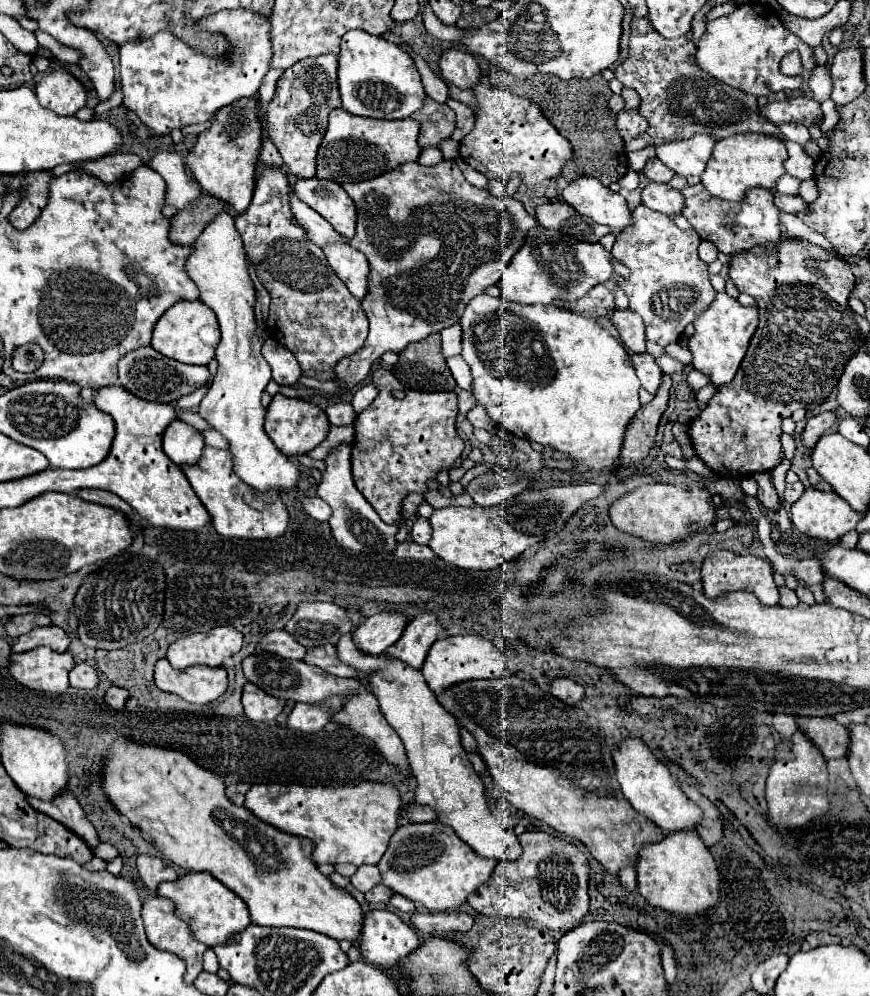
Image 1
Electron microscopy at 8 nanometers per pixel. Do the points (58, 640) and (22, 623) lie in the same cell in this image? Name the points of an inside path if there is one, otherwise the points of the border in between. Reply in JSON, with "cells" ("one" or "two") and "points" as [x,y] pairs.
{"cells":"two","points":[[14,639],[19,638],[22,634],[27,634],[28,632],[30,632],[31,629],[34,629],[36,626],[51,625]]}

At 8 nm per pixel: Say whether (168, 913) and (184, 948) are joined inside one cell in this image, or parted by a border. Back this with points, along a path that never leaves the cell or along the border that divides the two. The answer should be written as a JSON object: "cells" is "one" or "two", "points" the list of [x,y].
{"cells":"one","points":[[182,928]]}

